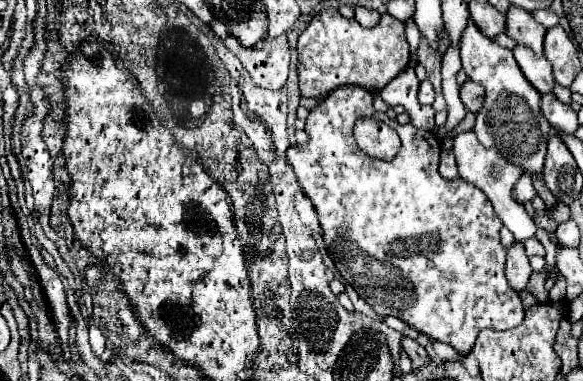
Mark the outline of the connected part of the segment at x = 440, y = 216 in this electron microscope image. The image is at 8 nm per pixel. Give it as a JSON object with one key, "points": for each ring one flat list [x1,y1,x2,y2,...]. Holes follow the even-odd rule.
{"points":[[338,87,336,91,332,91,318,107,314,107,306,119,306,133,310,135,310,141,306,145,296,145,296,147,290,147,286,151,288,155,288,161,290,165,294,167,294,173,296,173,296,179,298,183,302,185,304,193,310,197,316,213,318,213,318,221,320,221,320,227,322,227,322,239,326,243,326,251,328,255,334,259,334,265,338,269,338,273,358,291,358,295,382,317,386,315,392,315,392,317,398,317,402,319,406,325,410,325,412,329,420,331,422,335,426,335,430,341,440,341,440,343,448,343,450,347,456,349,458,355,468,355,474,347,474,341,478,337,478,333,482,329,510,329,510,327,516,327,522,319,524,319,524,307,522,307,522,301,518,297,518,293,508,285,506,277,504,277,504,263,506,263,506,247,500,243,500,229,502,229,502,221,498,219,498,215,494,213,494,207,490,205,490,201,486,201,486,195,480,191,480,189,474,189,474,185,470,185,468,181,462,181,462,179,454,179,454,181,448,181,444,179,440,173,438,173,438,157,440,157,440,141,434,133,430,131,422,131,422,129,416,129,414,125,406,123,406,125,400,125,398,121,392,121,388,119,386,113,378,113,374,107,372,107,372,93,368,93,366,89,362,87],[358,117,374,117,374,119,380,119,384,121,386,125,390,125,402,139,402,149,398,151,398,155,392,159,392,161,378,161,378,159,372,159,368,155,364,155,364,151,356,145,354,141,354,135,352,135,352,127,354,127,354,121]]}

